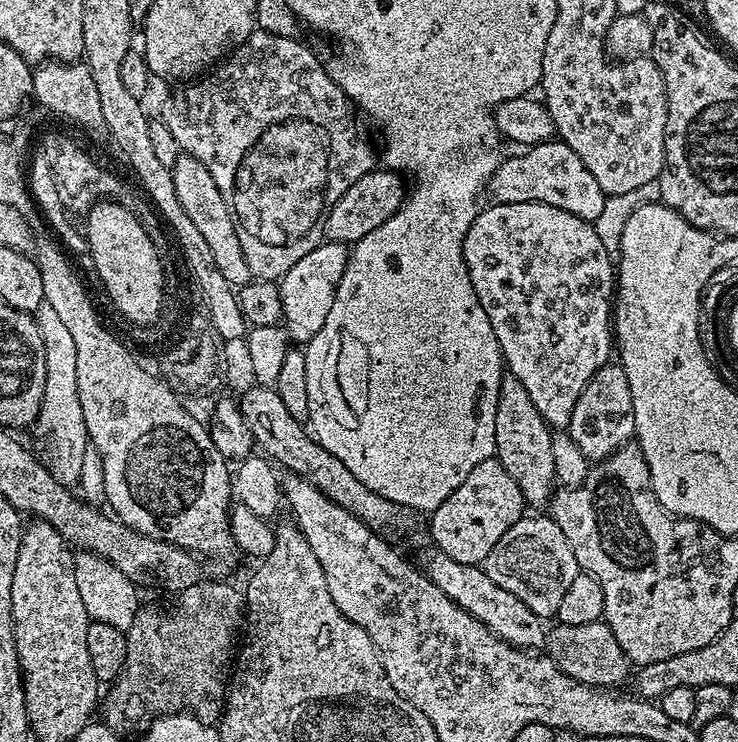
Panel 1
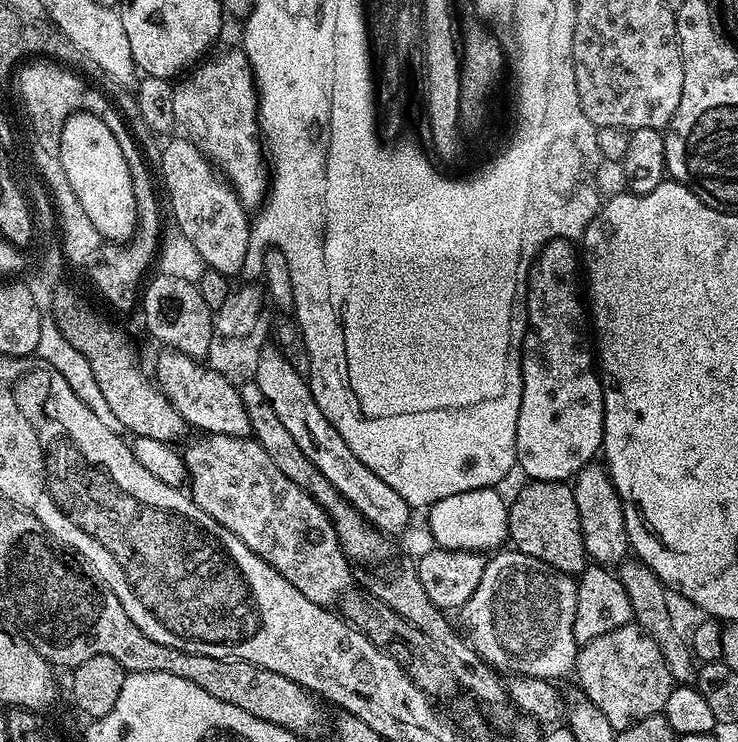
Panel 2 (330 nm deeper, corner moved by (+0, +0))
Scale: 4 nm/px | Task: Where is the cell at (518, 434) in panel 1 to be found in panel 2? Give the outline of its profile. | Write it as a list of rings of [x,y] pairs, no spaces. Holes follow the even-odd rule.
[[[533,480],[525,485],[508,504],[508,540],[511,547],[575,577],[584,571],[586,557],[582,526],[578,518],[578,502],[574,502],[571,487],[564,482],[545,480]]]

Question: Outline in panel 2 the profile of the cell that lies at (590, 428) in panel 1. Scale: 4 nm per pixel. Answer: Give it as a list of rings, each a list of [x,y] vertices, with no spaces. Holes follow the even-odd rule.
[[[603,463],[584,467],[571,485],[574,502],[578,502],[578,518],[582,526],[584,555],[596,566],[619,566],[629,559],[630,545],[624,532],[624,511],[618,494],[612,489],[612,479]],[[613,564],[613,565],[612,565]]]

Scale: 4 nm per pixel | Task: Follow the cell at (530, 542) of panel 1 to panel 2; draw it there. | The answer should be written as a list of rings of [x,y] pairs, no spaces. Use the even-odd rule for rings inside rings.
[[[500,550],[491,557],[484,565],[482,582],[478,582],[478,590],[474,590],[472,597],[464,603],[462,615],[464,615],[464,628],[466,639],[471,644],[472,649],[501,674],[511,674],[513,676],[529,676],[530,678],[542,678],[543,680],[559,681],[559,676],[564,676],[573,671],[576,666],[576,656],[578,645],[574,638],[574,606],[576,605],[576,580],[568,576],[565,572],[558,571],[557,568],[551,568],[546,562],[538,558],[530,558],[530,554],[522,554],[515,550]]]

